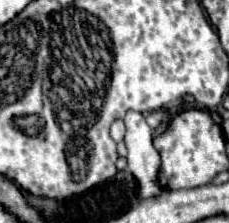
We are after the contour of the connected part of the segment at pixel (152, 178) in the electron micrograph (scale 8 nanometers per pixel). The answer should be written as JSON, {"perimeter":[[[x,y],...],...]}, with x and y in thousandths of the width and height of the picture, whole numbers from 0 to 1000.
{"perimeter":[[[563,498],[546,516],[546,650],[555,650],[555,722],[563,722],[563,767],[598,803],[616,857],[607,874],[624,892],[694,874],[712,848],[686,839],[686,767],[703,740],[694,686],[677,677],[659,623],[668,623],[668,578],[642,561],[633,525],[598,498]]]}

